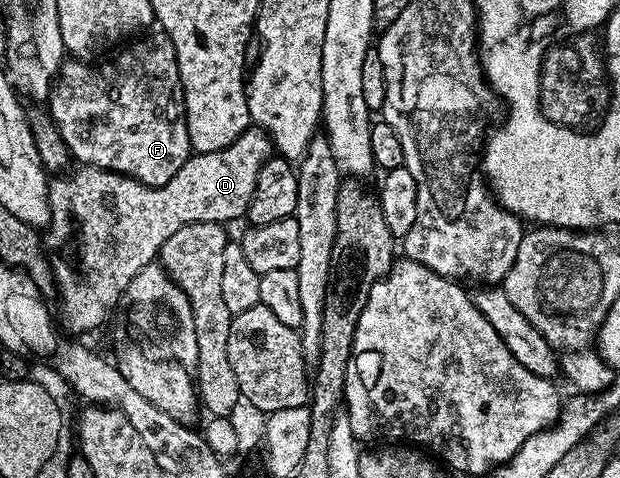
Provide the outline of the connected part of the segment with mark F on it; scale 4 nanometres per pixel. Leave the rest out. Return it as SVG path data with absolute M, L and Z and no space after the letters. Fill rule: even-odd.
M160 30L154 32L154 36L149 36L146 40L141 40L134 46L133 60L129 56L123 57L118 68L113 64L109 64L100 72L99 69L92 68L92 63L76 58L66 59L61 65L60 72L57 73L56 80L53 82L47 101L47 111L53 123L57 125L63 142L67 142L70 157L78 165L102 168L108 172L122 172L124 176L134 176L139 182L158 188L167 182L171 182L171 178L175 178L175 174L179 174L179 170L183 170L183 166L188 162L191 155L191 149L187 126L185 125L185 96L181 92L181 75L179 74L179 62L175 58L175 46L171 42L171 38L165 35L164 32Z

